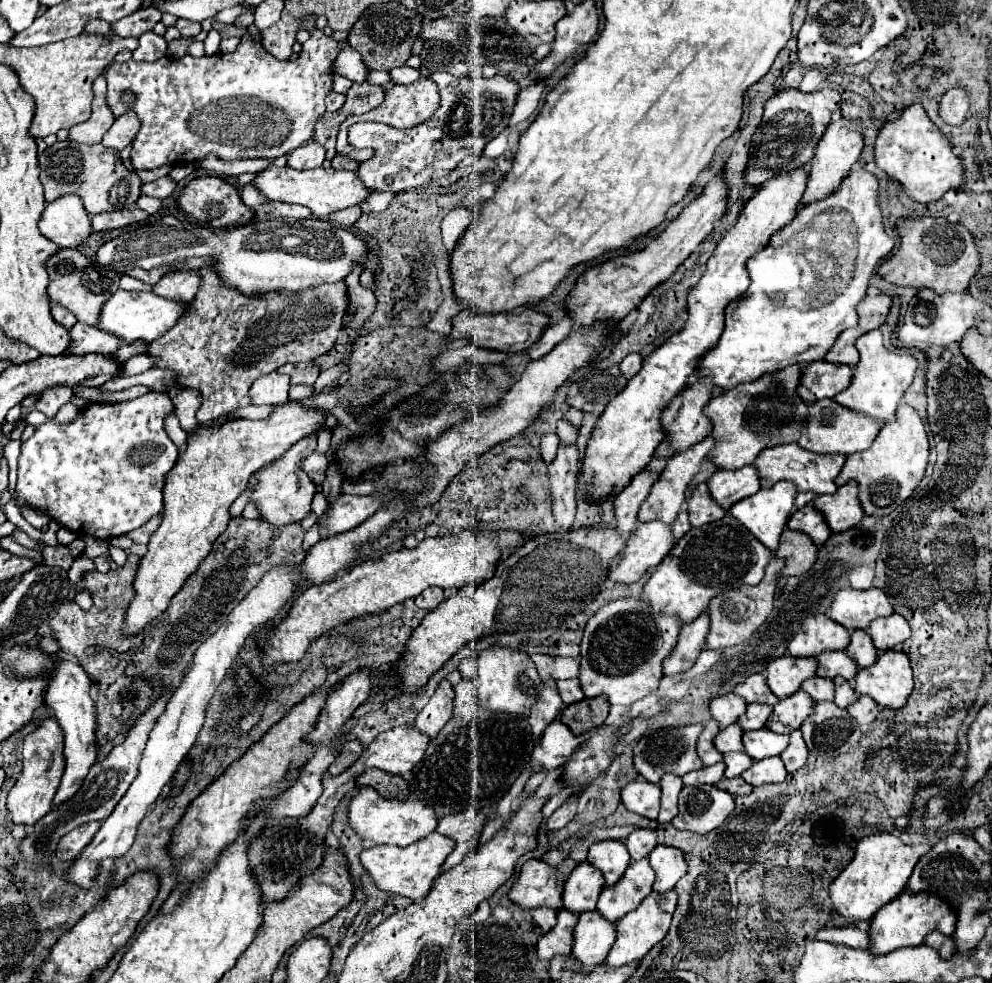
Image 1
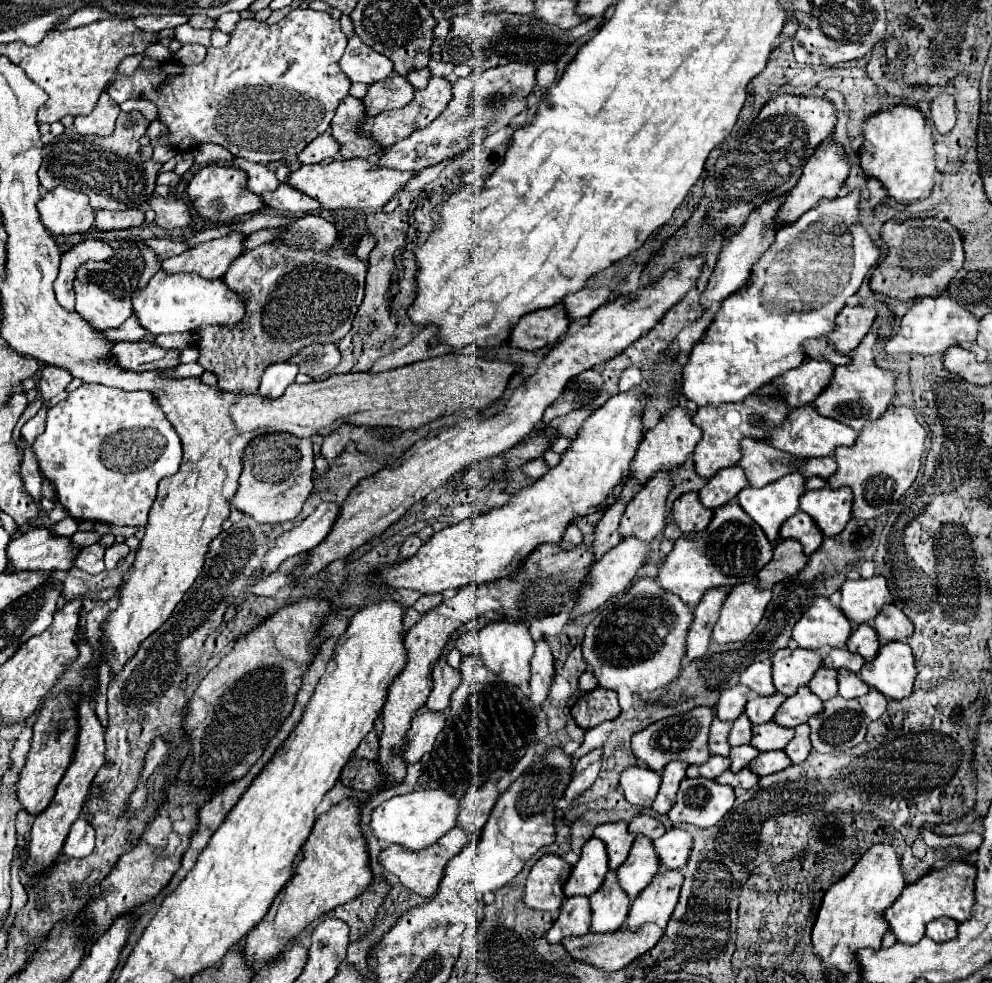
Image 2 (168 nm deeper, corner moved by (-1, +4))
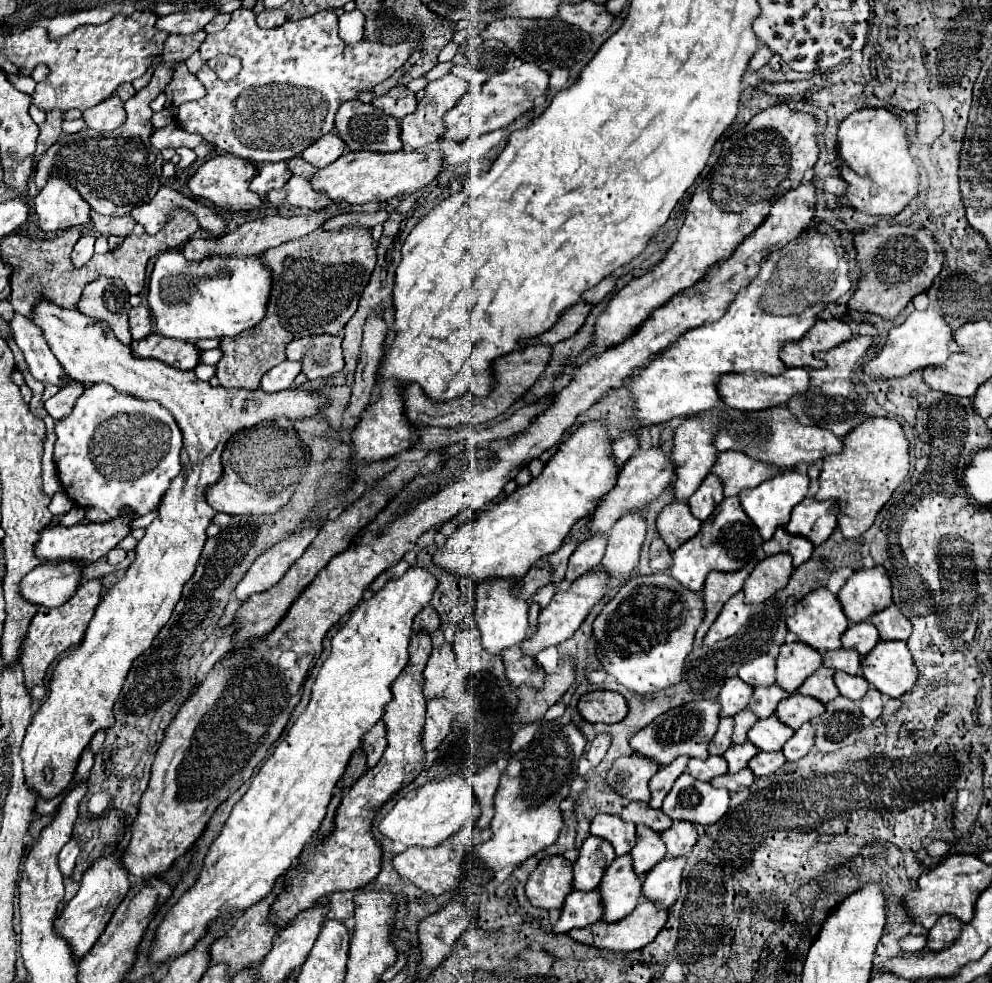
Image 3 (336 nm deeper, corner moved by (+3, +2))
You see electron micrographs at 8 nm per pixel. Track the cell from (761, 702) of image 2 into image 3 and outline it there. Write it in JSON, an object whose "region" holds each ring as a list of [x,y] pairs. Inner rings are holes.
{"region":[[[777,684],[773,686],[757,686],[753,690],[753,696],[751,696],[751,702],[749,702],[749,710],[757,716],[757,718],[769,718],[777,704],[787,698],[789,694],[785,690],[781,690]]]}

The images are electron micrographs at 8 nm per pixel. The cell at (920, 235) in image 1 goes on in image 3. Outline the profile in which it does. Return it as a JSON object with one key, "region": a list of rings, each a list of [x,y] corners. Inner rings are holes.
{"region":[[[869,226],[855,236],[855,248],[861,280],[849,300],[849,308],[879,314],[887,320],[893,320],[913,296],[929,290],[945,264],[945,254],[933,234],[915,226]]]}

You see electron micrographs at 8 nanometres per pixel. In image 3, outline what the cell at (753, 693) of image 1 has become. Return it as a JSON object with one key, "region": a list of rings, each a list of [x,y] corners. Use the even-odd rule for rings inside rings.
{"region":[[[759,656],[739,670],[739,678],[749,686],[771,686],[775,684],[775,660],[771,656]]]}

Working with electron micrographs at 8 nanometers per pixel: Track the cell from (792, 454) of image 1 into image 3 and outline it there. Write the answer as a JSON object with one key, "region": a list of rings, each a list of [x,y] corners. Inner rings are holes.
{"region":[[[721,452],[715,466],[711,468],[713,474],[717,474],[723,480],[723,492],[725,496],[737,496],[743,488],[755,488],[761,482],[773,478],[781,472],[793,472],[793,468],[781,468],[773,466],[755,458],[749,458],[741,452]]]}

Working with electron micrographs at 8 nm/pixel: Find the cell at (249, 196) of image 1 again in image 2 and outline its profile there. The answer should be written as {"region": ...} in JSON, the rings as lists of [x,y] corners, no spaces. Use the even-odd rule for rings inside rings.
{"region":[[[235,156],[233,164],[239,166],[239,168],[243,168],[243,170],[247,172],[247,176],[249,176],[247,186],[249,186],[249,190],[255,192],[255,194],[263,194],[265,190],[275,190],[277,184],[279,184],[275,172],[269,170],[267,166],[263,166],[263,164],[253,164],[253,162],[245,164],[243,158],[239,158],[239,156]],[[245,166],[249,166],[249,168],[245,168]]]}

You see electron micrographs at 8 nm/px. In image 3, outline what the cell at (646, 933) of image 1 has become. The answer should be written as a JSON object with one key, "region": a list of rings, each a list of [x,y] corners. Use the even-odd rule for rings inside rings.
{"region":[[[665,858],[643,878],[643,898],[657,908],[669,910],[679,896],[685,858]]]}

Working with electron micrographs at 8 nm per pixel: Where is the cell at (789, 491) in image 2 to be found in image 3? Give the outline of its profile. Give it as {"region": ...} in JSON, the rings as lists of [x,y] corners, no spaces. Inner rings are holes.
{"region":[[[785,472],[785,474],[777,474],[771,480],[765,480],[763,484],[759,484],[757,488],[751,490],[741,490],[739,492],[739,500],[741,506],[745,510],[745,514],[753,520],[753,524],[757,526],[759,534],[763,540],[769,540],[771,534],[779,528],[785,526],[789,522],[789,514],[793,510],[795,504],[799,504],[809,490],[809,478],[807,474],[799,474],[799,472]]]}

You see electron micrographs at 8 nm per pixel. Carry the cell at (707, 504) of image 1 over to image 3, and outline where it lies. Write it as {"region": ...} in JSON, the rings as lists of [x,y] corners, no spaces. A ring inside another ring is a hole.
{"region":[[[681,500],[665,506],[657,518],[657,530],[665,544],[669,546],[669,550],[679,548],[683,542],[693,538],[699,532],[699,528],[701,520],[697,520],[691,514],[689,504]]]}

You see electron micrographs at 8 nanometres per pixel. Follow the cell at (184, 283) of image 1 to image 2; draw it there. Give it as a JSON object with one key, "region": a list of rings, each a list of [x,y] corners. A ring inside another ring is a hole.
{"region":[[[231,232],[219,240],[203,242],[179,256],[163,260],[165,272],[197,272],[209,280],[221,278],[233,260],[241,256],[247,236],[241,232]]]}

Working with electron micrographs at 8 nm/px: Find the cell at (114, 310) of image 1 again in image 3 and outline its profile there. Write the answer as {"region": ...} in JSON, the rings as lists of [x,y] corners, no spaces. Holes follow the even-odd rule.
{"region":[[[179,250],[159,254],[149,280],[149,310],[161,336],[199,340],[237,336],[253,328],[265,316],[271,276],[259,256],[249,258],[203,258],[191,262]]]}

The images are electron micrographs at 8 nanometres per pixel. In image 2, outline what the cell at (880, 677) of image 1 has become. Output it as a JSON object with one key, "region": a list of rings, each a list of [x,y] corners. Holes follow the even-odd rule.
{"region":[[[887,642],[879,648],[877,658],[865,662],[859,678],[891,700],[903,700],[913,690],[915,662],[907,642]]]}

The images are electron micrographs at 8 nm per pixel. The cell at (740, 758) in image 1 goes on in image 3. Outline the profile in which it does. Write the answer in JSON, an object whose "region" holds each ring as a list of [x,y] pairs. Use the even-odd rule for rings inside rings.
{"region":[[[745,742],[745,744],[731,744],[727,754],[723,756],[729,764],[729,772],[739,772],[741,768],[747,766],[747,762],[757,754],[759,750],[751,744],[751,742]]]}

